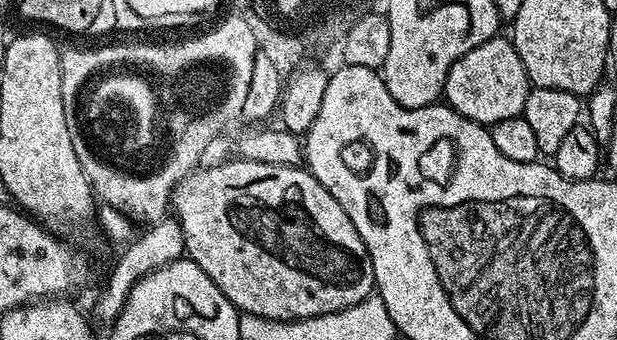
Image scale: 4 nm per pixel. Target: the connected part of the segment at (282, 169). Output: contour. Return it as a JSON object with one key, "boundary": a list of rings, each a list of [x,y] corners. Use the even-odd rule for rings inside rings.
{"boundary":[[[233,160],[234,162],[222,162],[219,166],[206,166],[194,169],[186,178],[176,183],[172,195],[172,214],[178,219],[180,228],[184,234],[186,254],[228,296],[231,304],[238,307],[243,314],[255,314],[264,316],[268,320],[277,322],[295,322],[301,318],[312,316],[324,316],[332,312],[340,312],[352,304],[360,304],[365,298],[375,293],[374,273],[372,272],[372,260],[368,256],[368,248],[364,248],[364,240],[360,240],[360,232],[356,232],[356,224],[348,220],[348,212],[336,204],[336,196],[324,188],[311,174],[301,165],[281,166],[280,164],[264,164],[263,162],[248,162],[245,160]]]}

